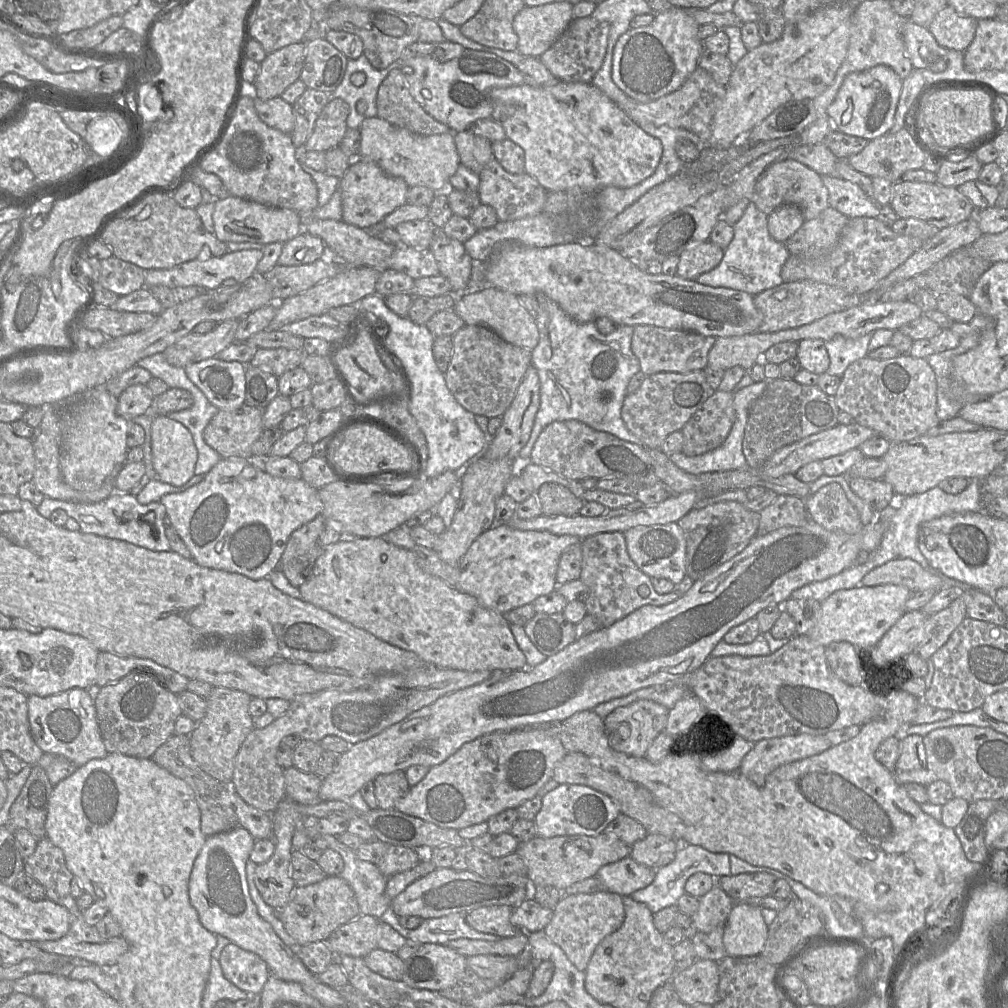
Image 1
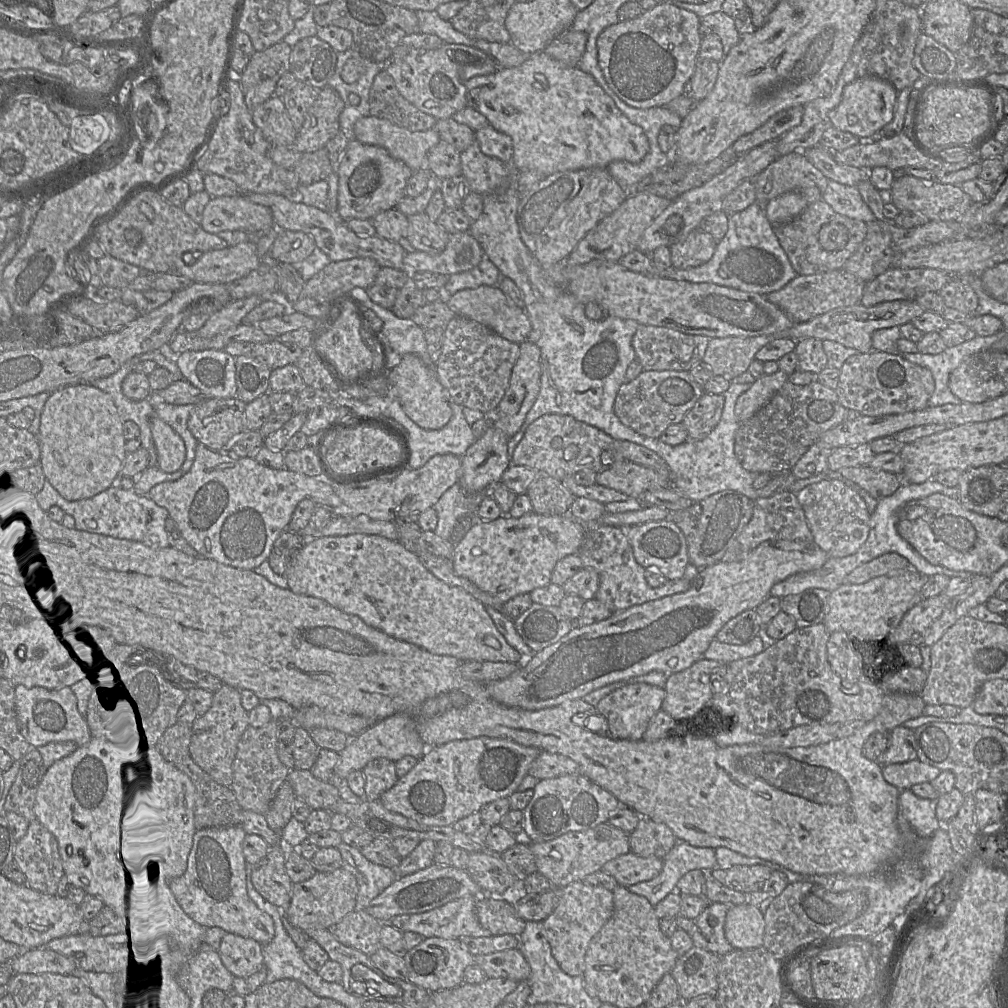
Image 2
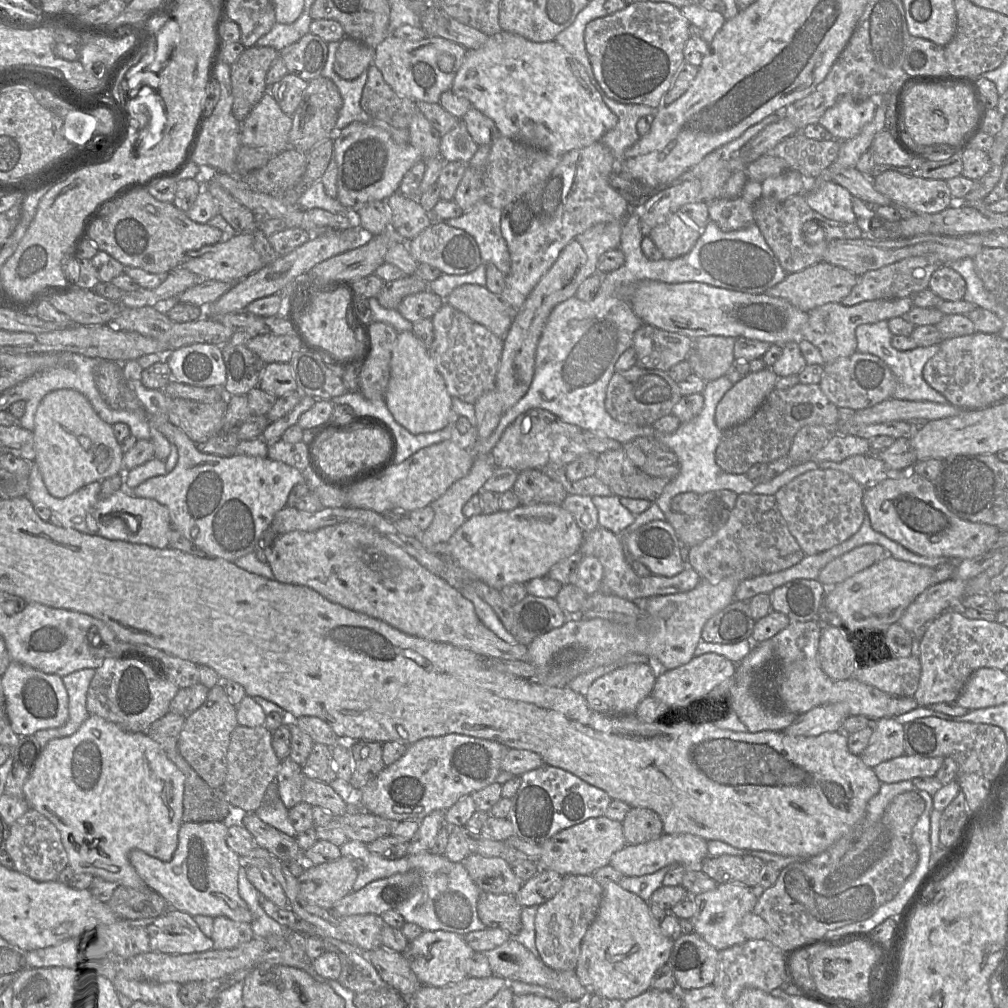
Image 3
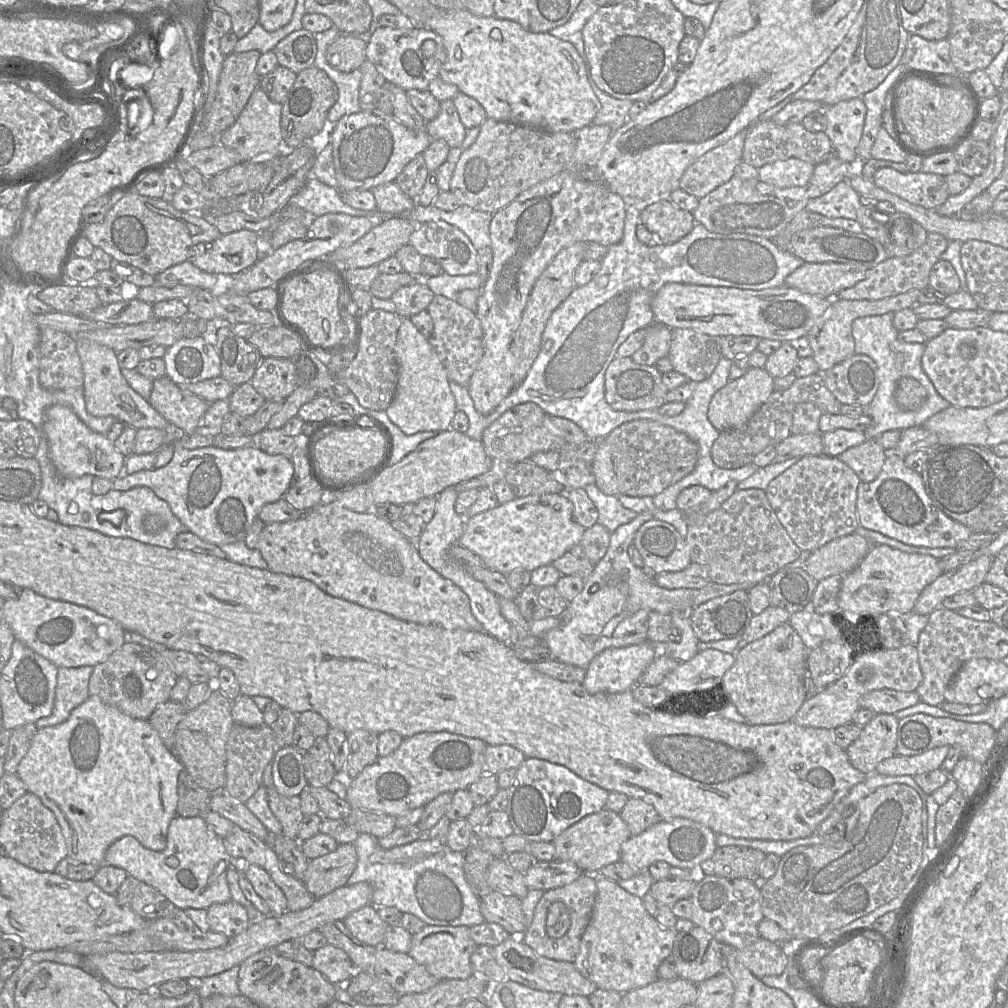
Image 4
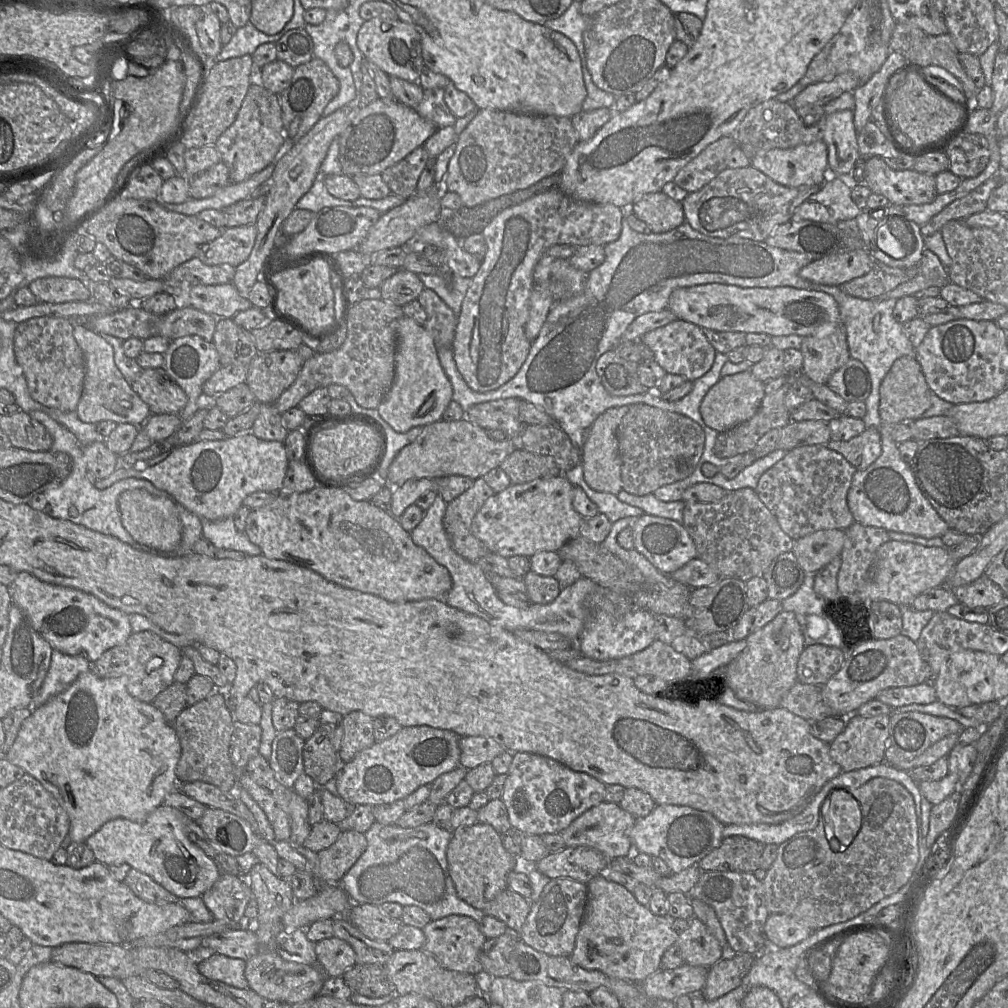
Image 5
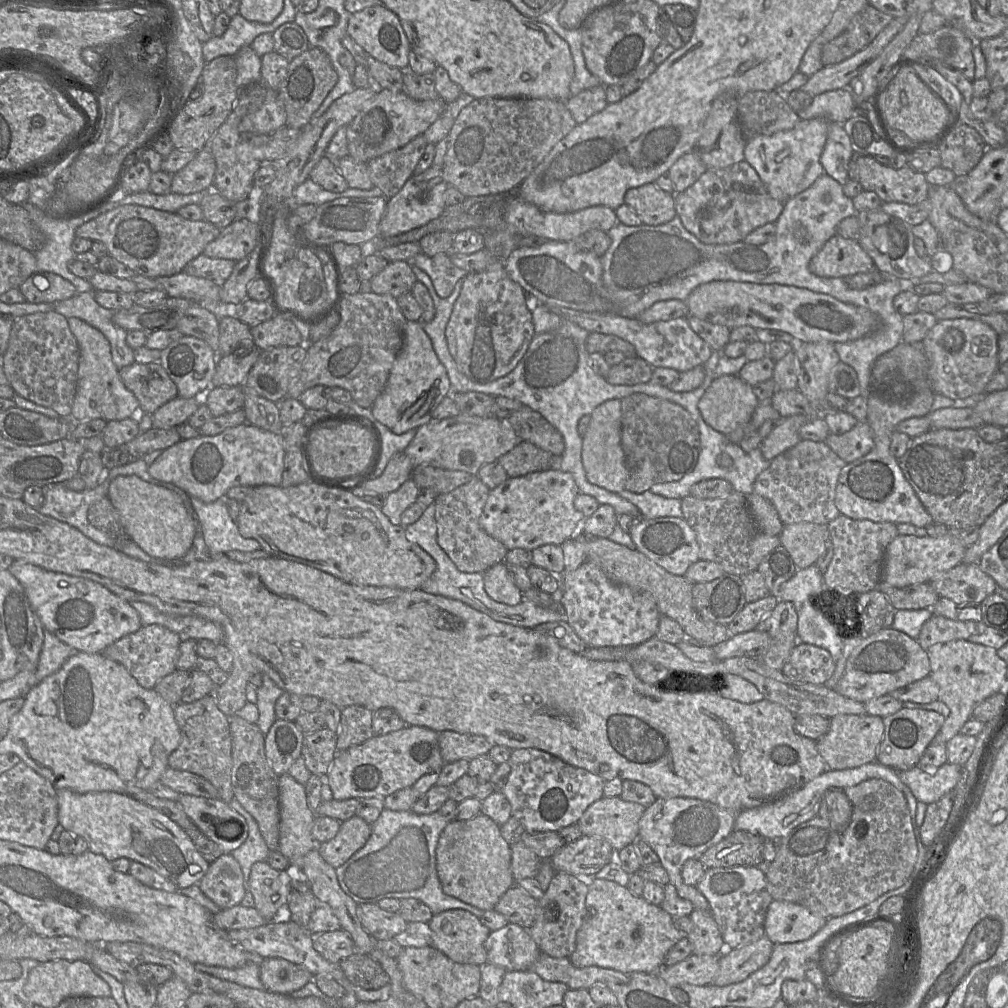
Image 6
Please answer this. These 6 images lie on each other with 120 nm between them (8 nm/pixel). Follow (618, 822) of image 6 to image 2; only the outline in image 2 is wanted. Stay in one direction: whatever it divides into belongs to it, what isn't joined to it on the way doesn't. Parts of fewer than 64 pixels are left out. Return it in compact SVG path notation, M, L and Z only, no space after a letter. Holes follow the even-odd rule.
M601 823L585 831L573 831L559 837L539 843L530 843L537 872L544 875L555 888L563 888L602 870L602 867L614 858L630 852L629 834L612 826Z

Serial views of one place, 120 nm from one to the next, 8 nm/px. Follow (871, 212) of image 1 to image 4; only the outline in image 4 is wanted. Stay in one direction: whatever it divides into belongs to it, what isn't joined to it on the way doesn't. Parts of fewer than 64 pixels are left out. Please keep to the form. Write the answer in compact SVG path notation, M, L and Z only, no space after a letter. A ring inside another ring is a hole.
M842 180L827 193L808 201L805 209L828 218L856 220L860 195L847 180Z

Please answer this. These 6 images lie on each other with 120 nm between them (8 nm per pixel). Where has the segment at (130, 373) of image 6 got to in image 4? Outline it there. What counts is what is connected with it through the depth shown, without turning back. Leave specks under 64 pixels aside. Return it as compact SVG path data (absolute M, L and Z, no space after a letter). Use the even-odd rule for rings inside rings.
M167 376L153 380L149 403L185 434L194 434L210 403L183 389Z

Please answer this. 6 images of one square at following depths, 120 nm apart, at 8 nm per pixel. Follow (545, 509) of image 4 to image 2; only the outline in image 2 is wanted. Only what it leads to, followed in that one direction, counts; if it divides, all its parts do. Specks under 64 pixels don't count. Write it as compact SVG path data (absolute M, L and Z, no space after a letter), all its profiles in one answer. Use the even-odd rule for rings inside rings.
M534 511L519 518L502 515L492 521L475 521L464 536L454 542L452 562L455 572L473 582L481 590L497 597L503 603L519 594L551 583L552 572L565 556L580 549L586 535L586 525L570 515L542 515Z

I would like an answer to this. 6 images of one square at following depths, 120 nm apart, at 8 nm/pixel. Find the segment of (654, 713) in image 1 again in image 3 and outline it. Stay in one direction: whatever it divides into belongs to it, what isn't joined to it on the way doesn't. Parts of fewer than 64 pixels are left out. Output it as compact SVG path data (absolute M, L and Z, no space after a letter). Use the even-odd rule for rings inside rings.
M628 663L597 678L589 687L585 698L590 708L610 715L635 714L639 703L651 695L656 677L652 668L644 663Z

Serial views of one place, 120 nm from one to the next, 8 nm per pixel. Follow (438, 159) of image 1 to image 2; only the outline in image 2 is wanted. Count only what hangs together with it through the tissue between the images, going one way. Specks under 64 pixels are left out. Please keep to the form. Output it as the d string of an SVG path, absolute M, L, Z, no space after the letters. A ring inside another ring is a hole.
M371 115L356 121L352 137L363 144L384 148L390 156L404 162L413 172L427 169L428 152L440 141L435 128L411 131Z

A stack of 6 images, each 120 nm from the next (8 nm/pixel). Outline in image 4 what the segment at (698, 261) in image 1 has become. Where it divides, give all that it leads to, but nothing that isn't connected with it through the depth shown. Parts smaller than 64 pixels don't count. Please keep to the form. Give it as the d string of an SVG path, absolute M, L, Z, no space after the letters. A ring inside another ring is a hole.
M668 198L642 205L642 224L653 233L658 244L673 244L691 232L695 225L692 213L683 210Z

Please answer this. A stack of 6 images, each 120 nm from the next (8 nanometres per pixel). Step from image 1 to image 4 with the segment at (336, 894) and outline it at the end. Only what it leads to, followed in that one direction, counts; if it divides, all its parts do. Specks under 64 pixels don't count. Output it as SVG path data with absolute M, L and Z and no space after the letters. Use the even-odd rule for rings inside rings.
M339 844L335 851L310 860L303 883L314 898L320 898L347 885L356 866L357 851L354 844Z

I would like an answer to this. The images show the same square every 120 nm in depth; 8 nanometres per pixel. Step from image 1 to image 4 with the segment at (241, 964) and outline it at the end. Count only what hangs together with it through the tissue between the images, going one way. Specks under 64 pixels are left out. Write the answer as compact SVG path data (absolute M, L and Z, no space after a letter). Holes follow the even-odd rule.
M234 900L214 903L207 909L210 930L234 938L250 925L247 910Z

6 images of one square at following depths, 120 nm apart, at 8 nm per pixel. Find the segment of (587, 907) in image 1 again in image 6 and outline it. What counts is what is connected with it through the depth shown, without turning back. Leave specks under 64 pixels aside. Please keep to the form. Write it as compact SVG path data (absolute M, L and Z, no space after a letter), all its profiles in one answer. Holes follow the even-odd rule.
M556 872L543 897L538 900L536 920L527 928L542 953L551 957L569 958L576 948L577 932L586 915L586 896L589 881L564 872Z

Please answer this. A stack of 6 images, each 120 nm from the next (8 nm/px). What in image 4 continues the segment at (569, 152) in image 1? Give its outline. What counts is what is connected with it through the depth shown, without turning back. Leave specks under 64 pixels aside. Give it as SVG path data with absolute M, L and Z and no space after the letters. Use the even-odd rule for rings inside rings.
M441 10L430 19L430 29L441 36L446 51L439 77L477 100L492 119L548 132L574 132L592 124L600 110L600 101L587 79L582 58L570 42L548 32L529 32L511 20L479 17L467 10Z

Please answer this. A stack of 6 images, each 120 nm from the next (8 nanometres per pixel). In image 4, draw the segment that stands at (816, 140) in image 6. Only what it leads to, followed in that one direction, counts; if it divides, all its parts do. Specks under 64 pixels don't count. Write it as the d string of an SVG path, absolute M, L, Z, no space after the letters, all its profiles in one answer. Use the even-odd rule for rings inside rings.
M789 158L777 160L758 169L759 179L778 188L800 187L806 185L814 171L815 165Z

